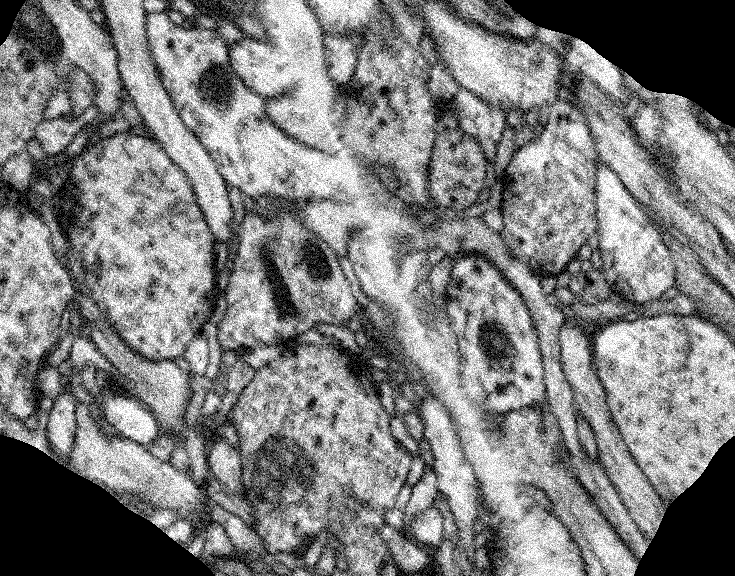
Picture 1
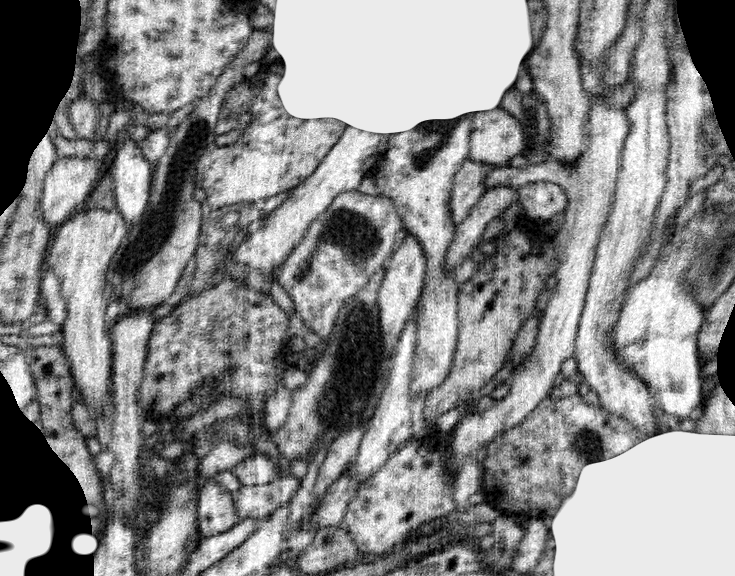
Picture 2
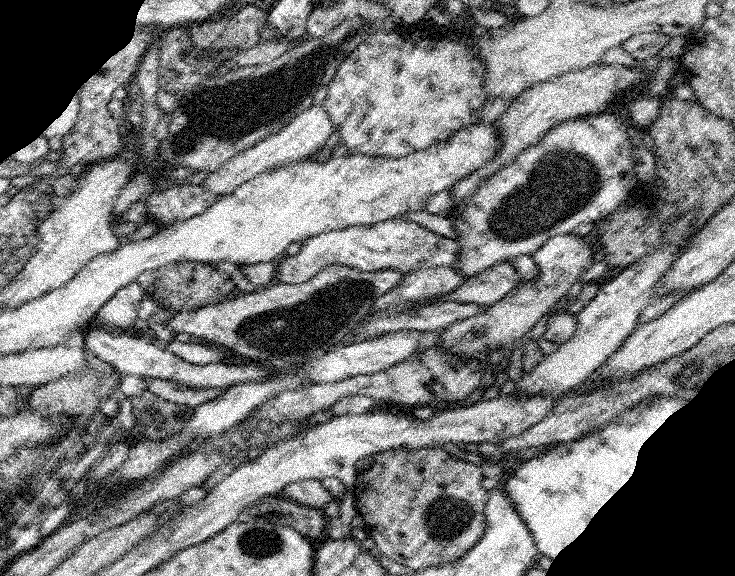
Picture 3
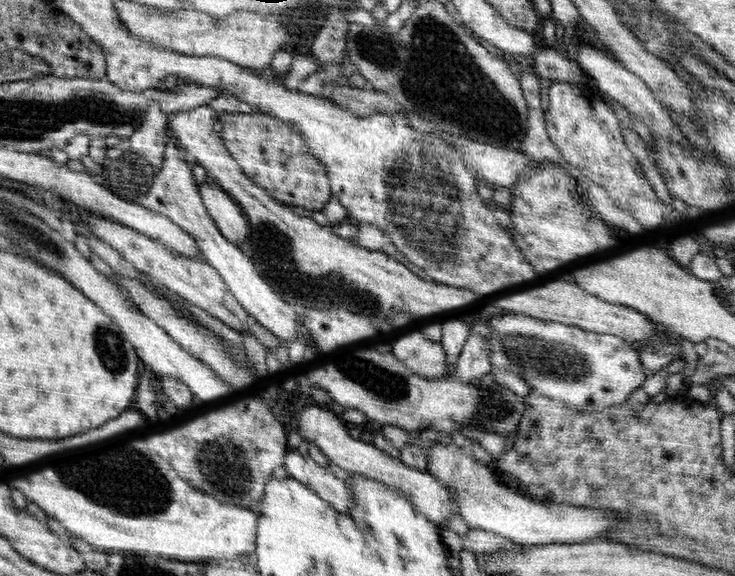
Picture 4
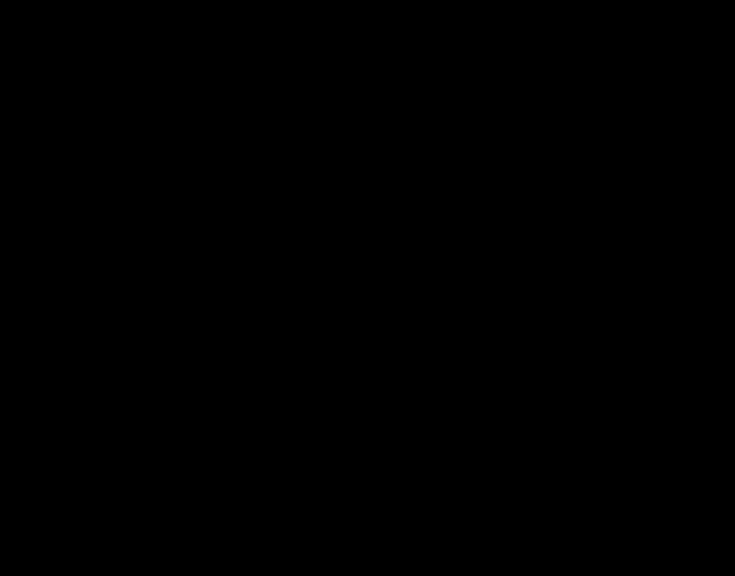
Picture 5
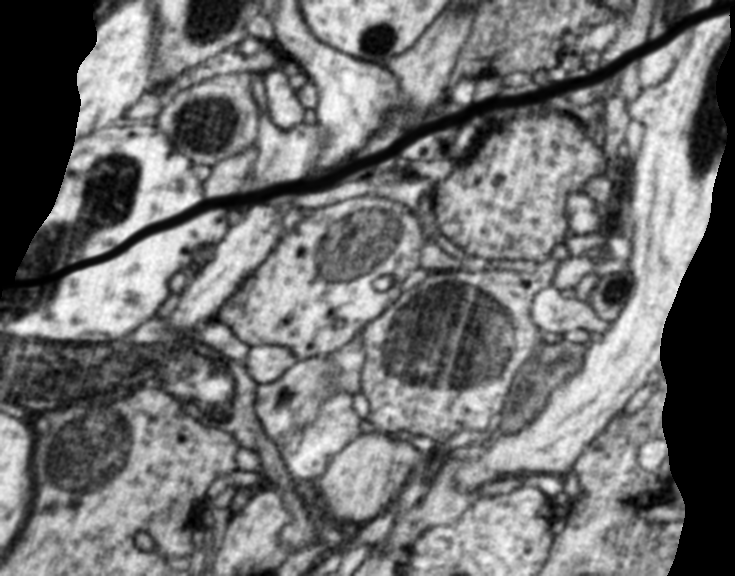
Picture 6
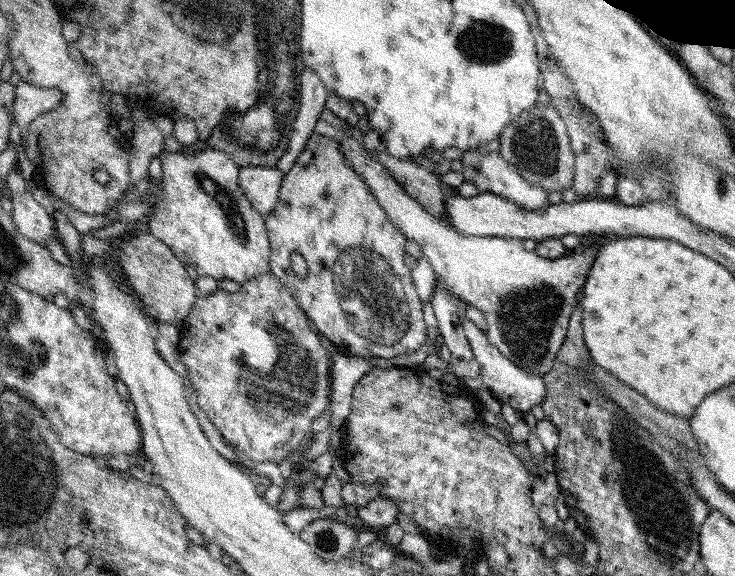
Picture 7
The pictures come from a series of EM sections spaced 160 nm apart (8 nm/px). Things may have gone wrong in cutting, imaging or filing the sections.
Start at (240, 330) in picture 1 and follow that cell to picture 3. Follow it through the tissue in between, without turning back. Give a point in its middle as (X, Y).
(400, 246)

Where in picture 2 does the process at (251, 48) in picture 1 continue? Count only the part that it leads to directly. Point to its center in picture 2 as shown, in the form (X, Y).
(497, 137)

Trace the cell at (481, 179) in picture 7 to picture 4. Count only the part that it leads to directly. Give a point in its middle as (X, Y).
(327, 485)

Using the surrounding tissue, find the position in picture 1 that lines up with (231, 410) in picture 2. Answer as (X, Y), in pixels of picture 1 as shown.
(353, 450)

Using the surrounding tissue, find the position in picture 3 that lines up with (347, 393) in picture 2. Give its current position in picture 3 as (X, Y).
(291, 327)

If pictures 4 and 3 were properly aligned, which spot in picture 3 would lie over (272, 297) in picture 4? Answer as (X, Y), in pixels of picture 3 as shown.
(301, 364)

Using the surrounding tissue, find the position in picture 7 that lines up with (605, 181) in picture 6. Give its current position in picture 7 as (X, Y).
(419, 530)

